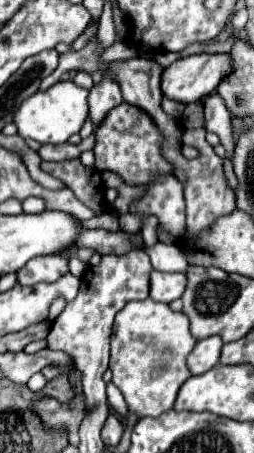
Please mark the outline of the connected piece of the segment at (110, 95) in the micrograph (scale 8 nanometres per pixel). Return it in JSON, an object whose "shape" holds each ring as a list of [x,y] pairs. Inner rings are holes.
{"shape":[[[104,76],[102,84],[100,86],[94,86],[90,90],[90,96],[88,96],[88,106],[90,106],[90,120],[96,126],[100,126],[106,118],[106,114],[118,106],[122,102],[122,94],[120,94],[120,88],[116,86],[116,82],[112,82],[108,76]]]}

